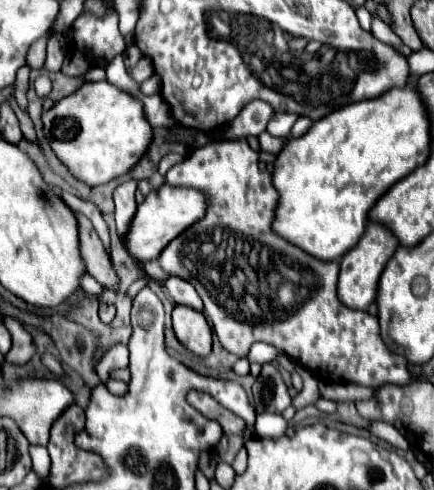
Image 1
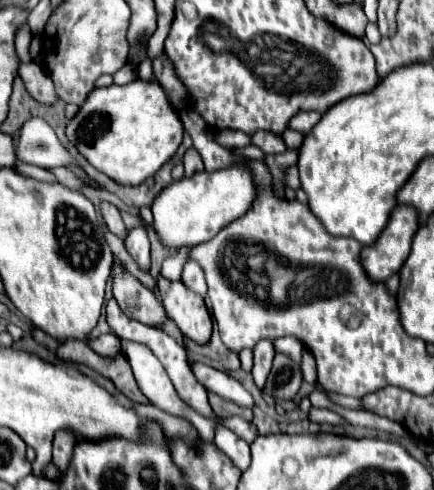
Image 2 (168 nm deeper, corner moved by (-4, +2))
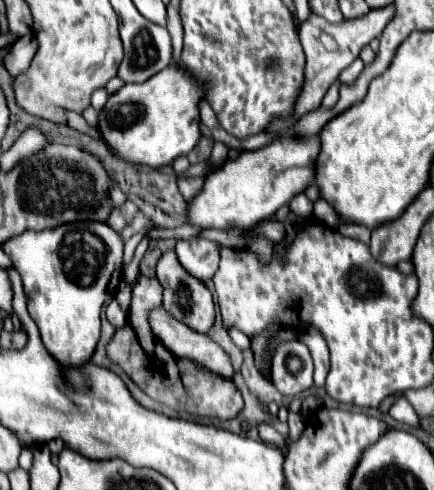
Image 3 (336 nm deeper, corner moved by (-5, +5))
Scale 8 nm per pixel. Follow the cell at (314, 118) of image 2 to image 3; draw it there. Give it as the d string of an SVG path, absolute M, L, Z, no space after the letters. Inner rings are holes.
M338 81L330 85L330 89L326 91L326 95L324 95L320 107L322 107L322 109L332 109L332 107L336 105L336 101L338 101Z

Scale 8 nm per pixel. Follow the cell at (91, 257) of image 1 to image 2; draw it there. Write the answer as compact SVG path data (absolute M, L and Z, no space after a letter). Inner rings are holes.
M115 262L113 294L129 318L147 326L161 326L167 322L167 314L153 290L145 288L135 276L125 272L121 262Z

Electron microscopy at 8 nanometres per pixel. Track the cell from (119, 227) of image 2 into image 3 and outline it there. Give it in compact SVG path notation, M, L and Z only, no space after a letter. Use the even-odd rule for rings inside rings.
M138 273L136 283L132 287L132 305L128 313L128 323L124 329L118 329L112 337L112 341L106 345L106 355L112 363L118 363L122 371L152 399L160 401L162 405L184 411L190 415L200 415L200 417L216 417L216 419L234 419L242 407L242 395L234 387L232 381L216 377L208 371L198 371L190 361L178 361L180 375L178 379L166 377L162 371L154 369L154 353L160 349L160 341L152 337L152 331L148 329L148 309L154 309L156 305L162 303L162 285L156 277L146 277Z

